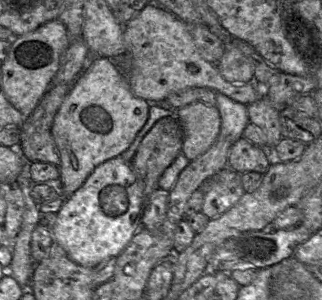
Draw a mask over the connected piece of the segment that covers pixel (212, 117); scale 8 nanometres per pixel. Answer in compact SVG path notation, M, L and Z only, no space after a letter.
M197 100L174 114L183 130L182 153L191 162L206 153L218 139L221 117L216 106Z

